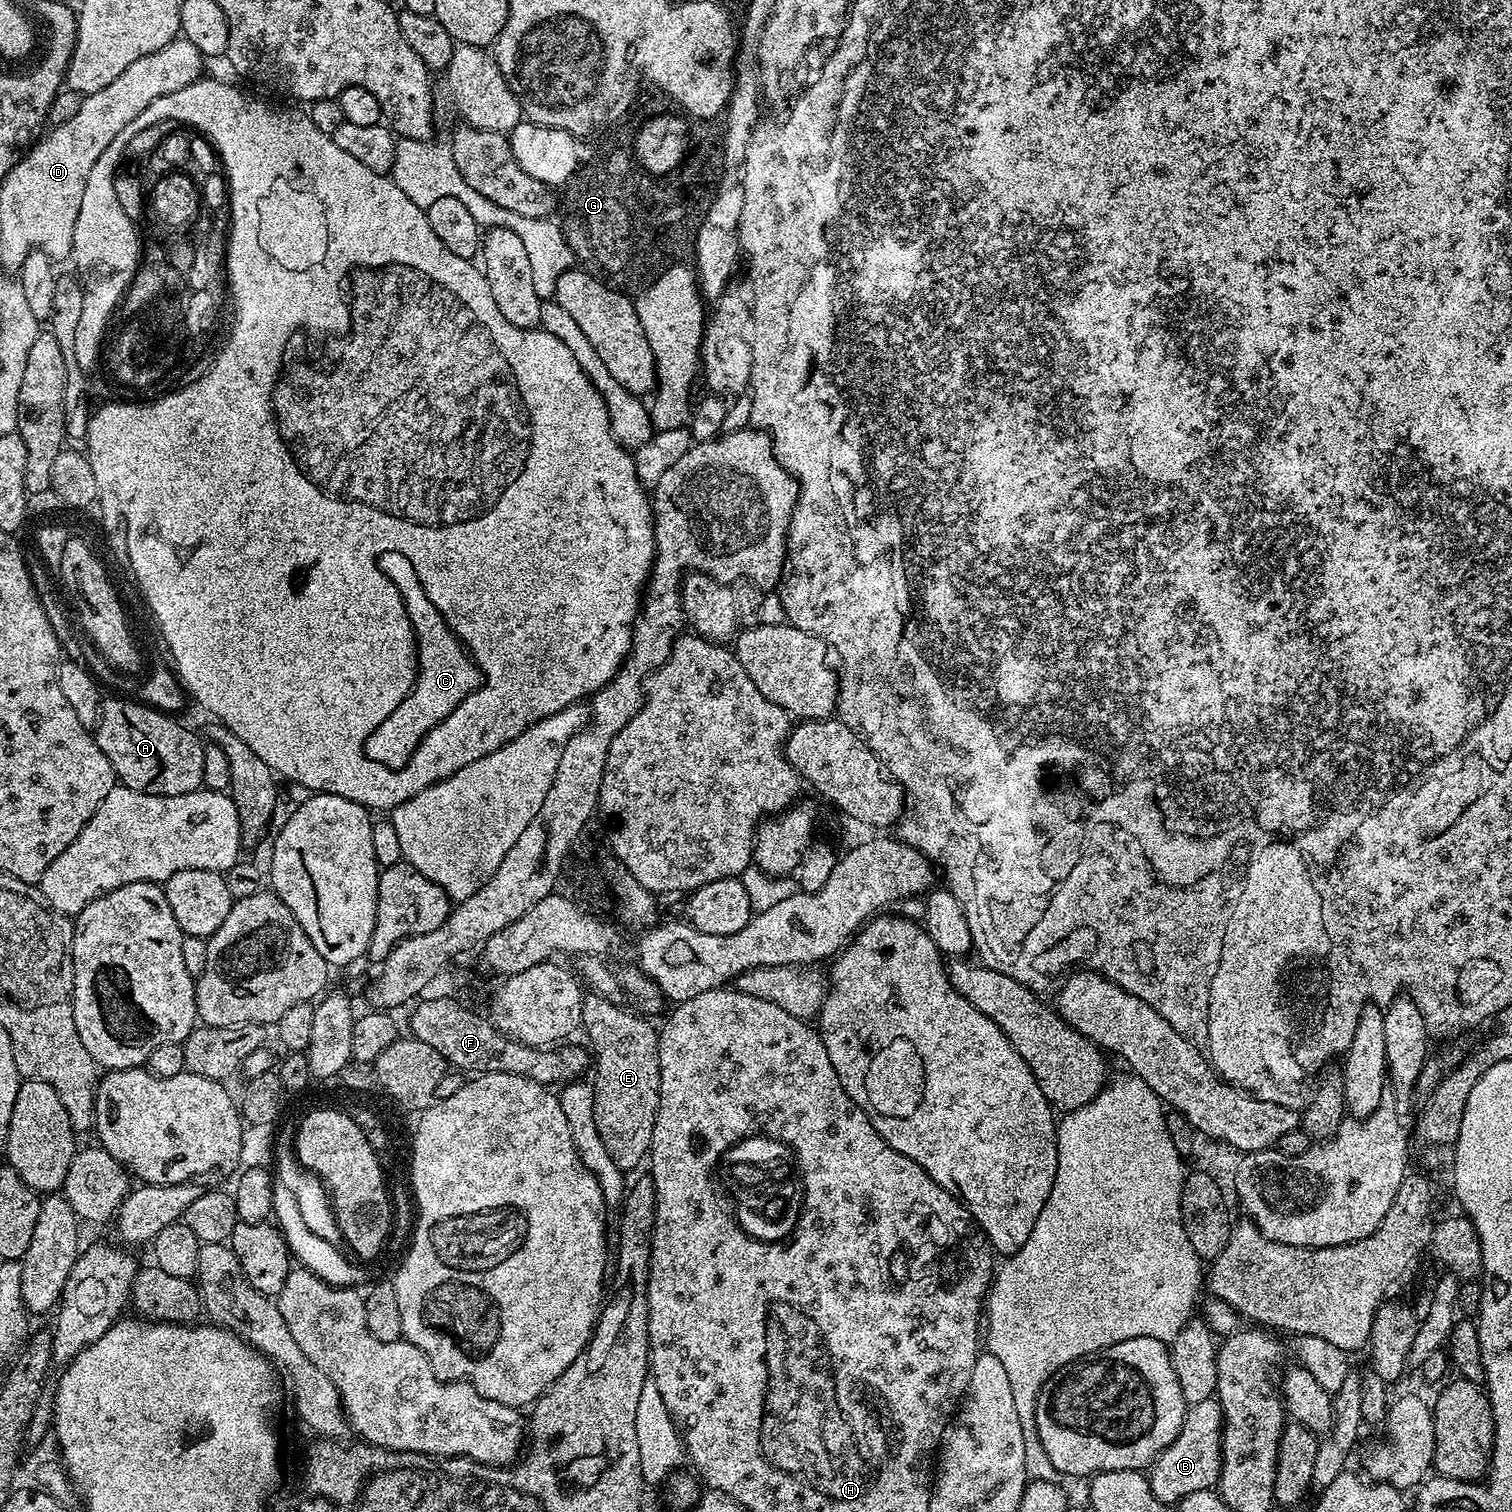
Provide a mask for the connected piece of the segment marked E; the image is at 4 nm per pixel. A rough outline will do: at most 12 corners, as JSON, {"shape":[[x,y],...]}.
{"shape":[[589,991],[594,1126],[621,1170],[652,1151],[660,1034]]}

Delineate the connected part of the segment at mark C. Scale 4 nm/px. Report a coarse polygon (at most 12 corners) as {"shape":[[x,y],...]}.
{"shape":[[384,551],[415,632],[410,694],[364,755],[403,768],[482,677],[410,560]]}

